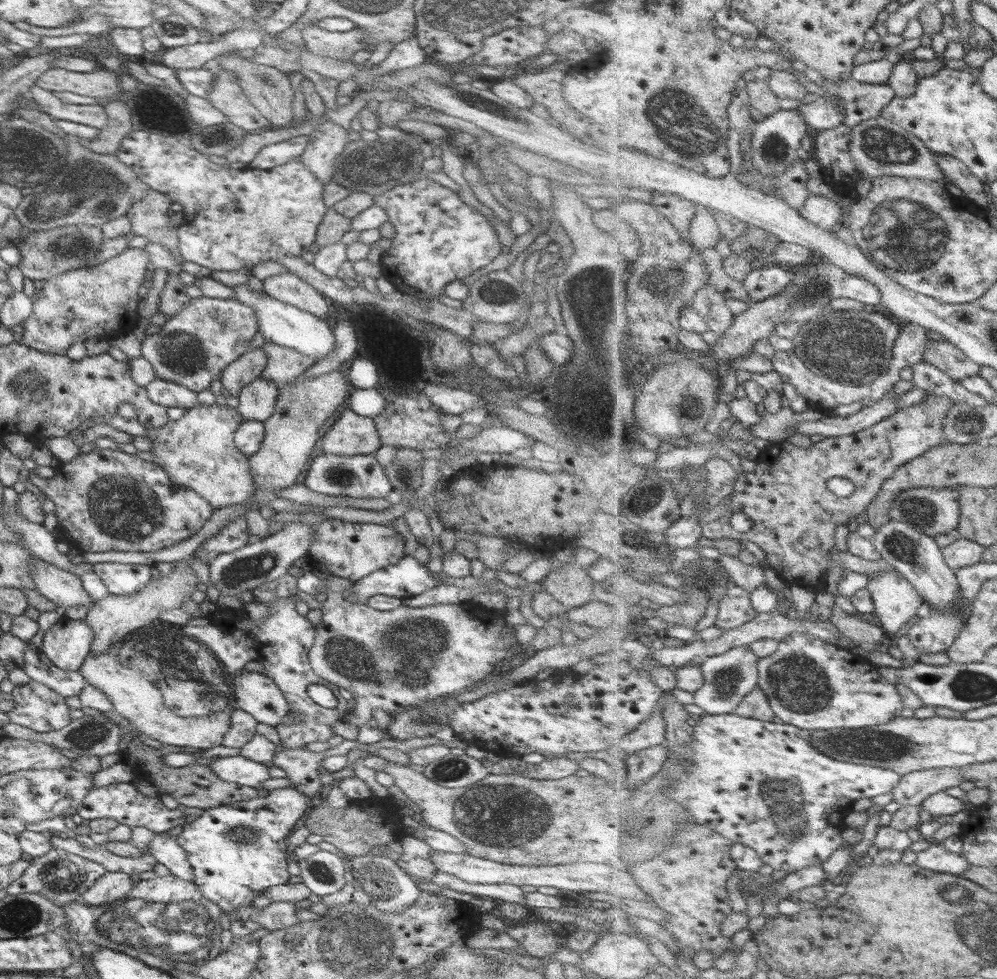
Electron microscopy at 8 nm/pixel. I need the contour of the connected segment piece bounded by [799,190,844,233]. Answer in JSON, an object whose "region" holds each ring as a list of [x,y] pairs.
{"region":[[[814,190],[799,212],[809,222],[812,222],[812,225],[820,226],[834,233],[844,221],[844,216],[838,202],[827,198],[827,196],[818,196]]]}

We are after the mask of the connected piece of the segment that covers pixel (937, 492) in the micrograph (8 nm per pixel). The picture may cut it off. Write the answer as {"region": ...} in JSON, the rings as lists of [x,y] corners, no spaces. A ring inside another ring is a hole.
{"region":[[[912,488],[900,492],[893,508],[890,511],[891,520],[899,520],[911,523],[916,529],[928,534],[937,536],[937,534],[949,534],[958,528],[961,521],[961,506],[959,499],[961,494],[955,489],[938,489],[938,488]]]}

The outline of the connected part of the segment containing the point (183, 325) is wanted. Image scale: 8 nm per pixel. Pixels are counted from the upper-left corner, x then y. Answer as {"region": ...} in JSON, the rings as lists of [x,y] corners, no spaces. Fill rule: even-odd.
{"region":[[[198,297],[189,299],[179,311],[169,317],[157,332],[152,329],[140,342],[140,355],[149,362],[157,379],[187,388],[194,394],[208,390],[212,380],[220,379],[221,371],[249,350],[251,338],[258,332],[253,309],[238,300]]]}

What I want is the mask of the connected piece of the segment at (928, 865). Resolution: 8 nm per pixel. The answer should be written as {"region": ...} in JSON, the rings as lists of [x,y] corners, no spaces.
{"region":[[[940,843],[931,845],[916,855],[917,860],[915,864],[919,868],[935,870],[935,872],[965,874],[973,866],[965,857],[961,857],[961,853],[954,854],[953,852],[949,852]]]}

